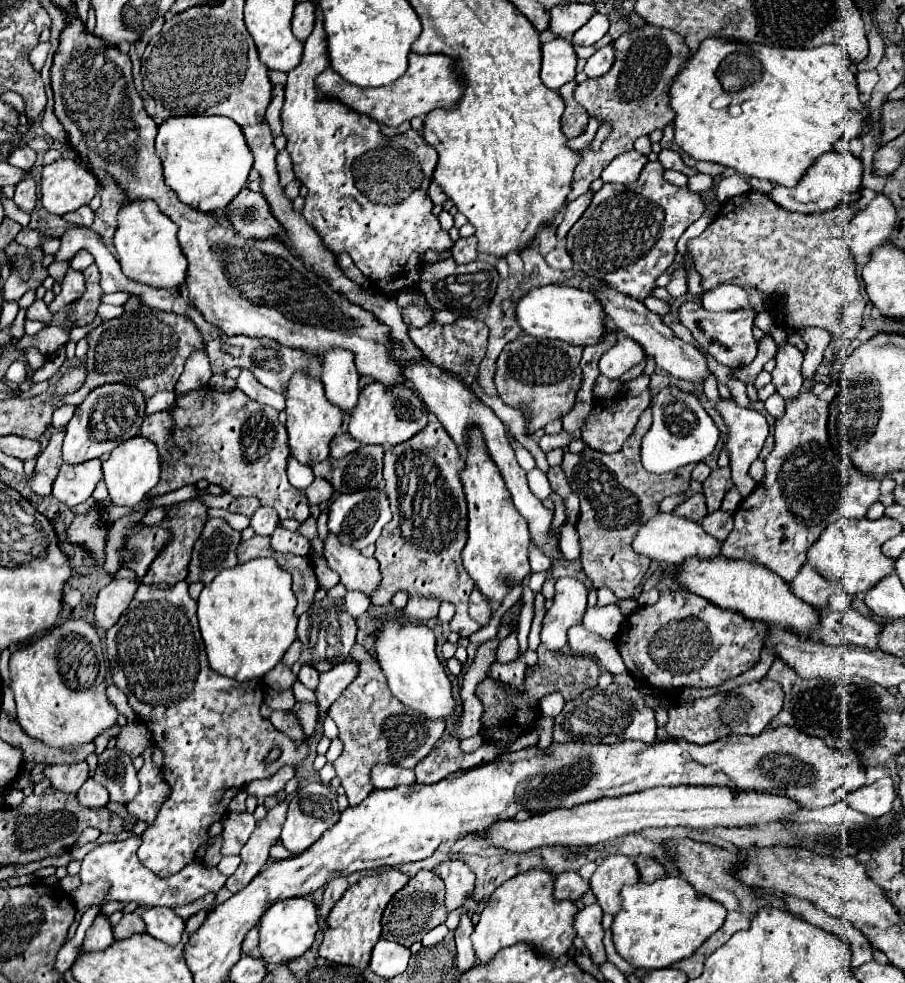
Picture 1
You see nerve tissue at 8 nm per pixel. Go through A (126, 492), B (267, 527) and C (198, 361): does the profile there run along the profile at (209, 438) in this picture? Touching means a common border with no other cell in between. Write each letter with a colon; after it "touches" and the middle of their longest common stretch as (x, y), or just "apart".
A: touches (150, 490)
B: touches (273, 509)
C: touches (191, 391)

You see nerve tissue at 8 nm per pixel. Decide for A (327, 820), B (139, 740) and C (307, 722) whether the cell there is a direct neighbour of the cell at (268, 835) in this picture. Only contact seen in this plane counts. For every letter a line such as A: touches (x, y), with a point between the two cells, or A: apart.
A: touches (284, 820)
B: apart
C: apart

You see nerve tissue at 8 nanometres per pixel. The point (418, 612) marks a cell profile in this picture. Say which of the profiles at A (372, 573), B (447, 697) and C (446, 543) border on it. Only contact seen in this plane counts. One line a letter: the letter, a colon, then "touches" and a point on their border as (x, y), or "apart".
A: apart
B: touches (414, 621)
C: touches (426, 598)

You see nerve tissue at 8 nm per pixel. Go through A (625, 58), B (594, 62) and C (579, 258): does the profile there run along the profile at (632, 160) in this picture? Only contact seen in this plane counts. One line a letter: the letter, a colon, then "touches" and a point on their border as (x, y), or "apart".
A: touches (614, 158)
B: apart
C: touches (630, 182)

